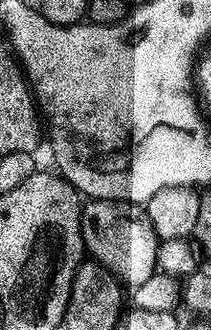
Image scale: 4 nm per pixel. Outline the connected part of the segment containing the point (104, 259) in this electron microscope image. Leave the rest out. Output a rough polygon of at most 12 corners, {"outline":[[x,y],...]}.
{"outline":[[86,200],[88,256],[125,287],[147,283],[159,238],[134,206]]}

